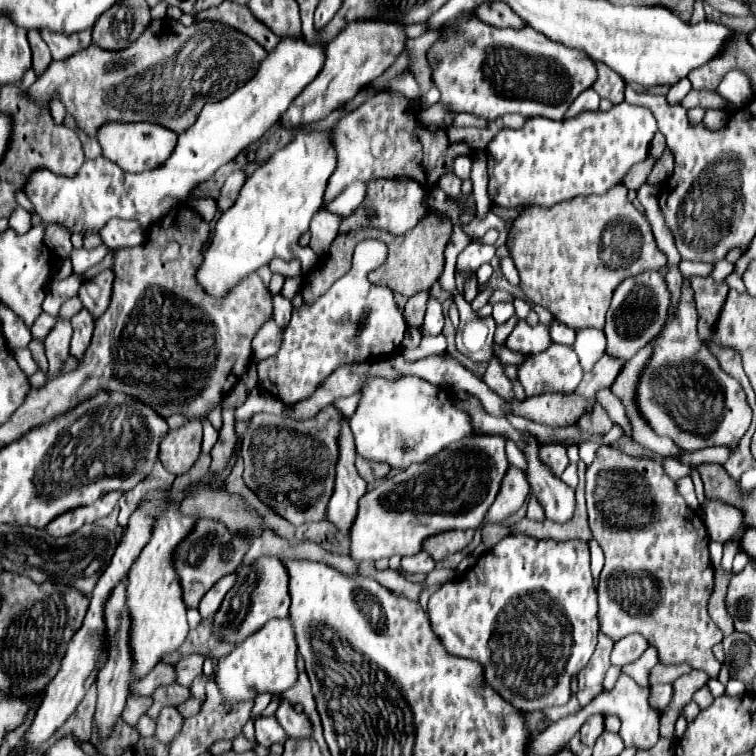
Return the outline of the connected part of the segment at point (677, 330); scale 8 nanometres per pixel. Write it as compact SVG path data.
M683 278L681 296L673 318L665 324L659 338L653 342L653 354L641 372L641 382L637 382L637 408L653 432L669 436L685 452L714 446L727 446L734 450L751 424L752 409L745 400L741 384L723 372L717 358L709 352L707 344L697 336L697 308L693 306L693 290L689 290L689 278Z

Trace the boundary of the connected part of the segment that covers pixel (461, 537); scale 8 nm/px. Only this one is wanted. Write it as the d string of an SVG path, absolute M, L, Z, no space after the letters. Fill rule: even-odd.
M455 530L455 532L445 532L445 534L437 534L425 540L423 550L435 560L443 560L449 554L455 554L459 550L463 550L469 542L473 540L473 530Z

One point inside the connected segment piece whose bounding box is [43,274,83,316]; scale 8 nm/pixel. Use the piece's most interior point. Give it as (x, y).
(60, 290)

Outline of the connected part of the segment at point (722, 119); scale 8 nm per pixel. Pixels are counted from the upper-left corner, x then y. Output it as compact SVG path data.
M707 110L707 112L705 112L703 124L705 124L709 130L719 130L721 126L725 126L725 122L727 122L727 112L725 112L725 110Z

